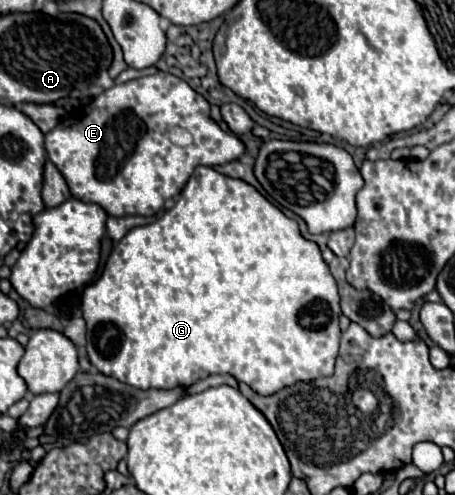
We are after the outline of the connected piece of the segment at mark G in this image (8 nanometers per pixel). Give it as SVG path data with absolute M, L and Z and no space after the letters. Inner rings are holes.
M200 166L200 178L192 176L188 180L174 208L164 212L164 216L158 218L156 222L130 230L130 234L126 234L126 238L118 242L118 246L112 250L104 266L102 276L84 288L82 312L88 326L86 352L88 352L90 364L98 368L98 372L118 378L120 382L126 382L140 390L148 390L148 388L172 390L176 386L178 388L190 386L196 380L206 378L210 374L230 374L236 380L246 382L254 392L262 396L270 396L282 390L284 386L294 386L296 382L310 382L322 376L330 376L334 372L334 362L338 356L340 296L338 296L336 280L330 274L318 244L302 238L298 224L288 216L284 216L276 206L272 206L256 188L252 188L244 180L224 176L208 166Z

